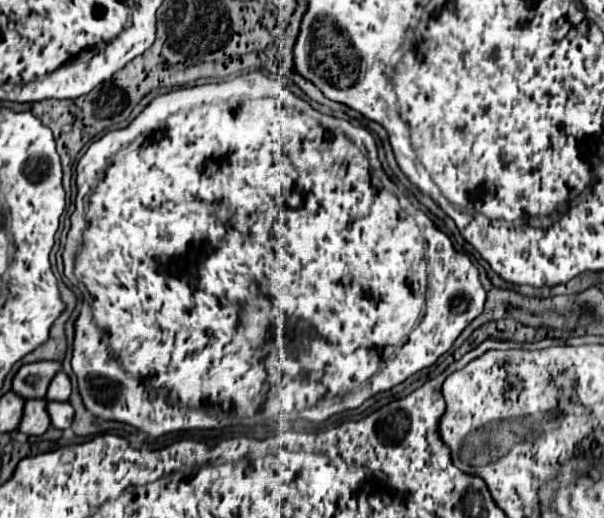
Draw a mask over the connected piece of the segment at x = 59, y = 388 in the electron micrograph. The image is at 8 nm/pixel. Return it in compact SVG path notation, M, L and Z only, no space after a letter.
M60 371L50 383L46 399L50 397L50 401L70 401L70 395L72 395L72 381L64 371Z

